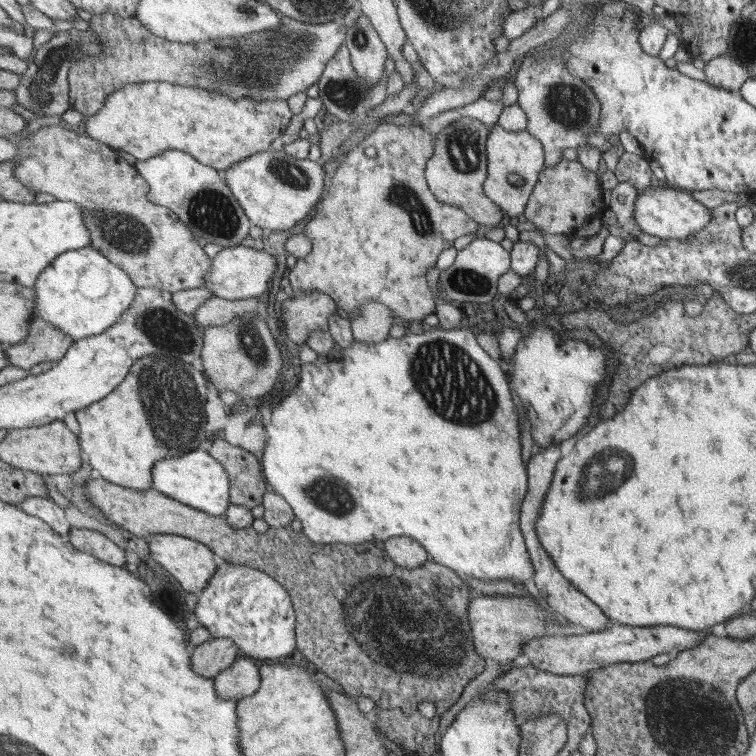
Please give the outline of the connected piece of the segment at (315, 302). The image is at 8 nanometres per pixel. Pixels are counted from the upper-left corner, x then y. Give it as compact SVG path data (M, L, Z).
M320 291L286 299L281 308L284 331L291 341L301 345L312 331L328 332L328 319L337 315L336 308L334 299Z

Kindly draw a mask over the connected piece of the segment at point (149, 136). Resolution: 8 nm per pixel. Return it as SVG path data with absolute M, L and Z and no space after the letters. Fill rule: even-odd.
M164 81L130 83L122 88L119 88L116 92L113 92L113 94L106 99L105 106L103 106L101 110L85 119L84 126L81 130L92 139L102 141L104 144L110 145L113 149L117 149L118 151L124 150L124 152L132 154L132 156L137 158L137 160L148 160L149 158L153 158L153 156L161 154L161 152L164 151L182 151L190 153L193 157L196 157L199 161L201 161L202 164L210 165L218 170L226 170L227 168L234 166L237 162L241 162L241 160L257 154L260 150L268 149L268 146L270 146L270 144L272 144L278 136L282 136L282 132L288 128L288 124L290 124L290 120L292 120L292 112L288 110L288 104L286 104L286 102L282 102L282 99L280 99L280 104L278 104L278 114L276 114L276 110L274 110L274 114L272 114L272 112L268 112L268 110L266 110L266 112L264 112L264 110L260 112L260 110L256 110L256 106L258 106L258 102L252 102L252 98L242 98L242 102L234 102L234 106L232 106L230 96L212 94L212 88L210 87L200 89L199 87L186 87L178 85L177 83Z

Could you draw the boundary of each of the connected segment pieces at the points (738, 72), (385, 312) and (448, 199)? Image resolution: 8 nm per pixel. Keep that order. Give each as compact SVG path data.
M729 55L710 59L705 64L706 81L712 86L737 92L741 84L750 78L750 72Z
M371 300L351 314L350 328L355 340L374 344L389 337L394 315L390 308Z
M462 117L442 128L436 135L434 155L427 162L426 178L434 196L443 203L460 207L469 213L480 226L501 226L506 218L503 210L488 198L483 191L487 179L487 150L485 142L490 128L478 119Z

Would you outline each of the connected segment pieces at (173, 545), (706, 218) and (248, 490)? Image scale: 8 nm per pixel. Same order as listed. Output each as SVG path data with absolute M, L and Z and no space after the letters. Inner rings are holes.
M150 535L147 537L150 543L150 554L158 564L161 564L188 592L199 594L205 590L210 580L217 572L219 558L208 545L190 537L178 535Z
M657 184L637 193L632 225L641 228L641 232L668 240L686 238L688 234L702 230L711 220L711 209L699 203L690 192Z
M223 437L216 440L208 452L222 463L228 473L231 504L247 509L262 504L263 496L270 488L262 476L262 466L256 456L228 444Z

